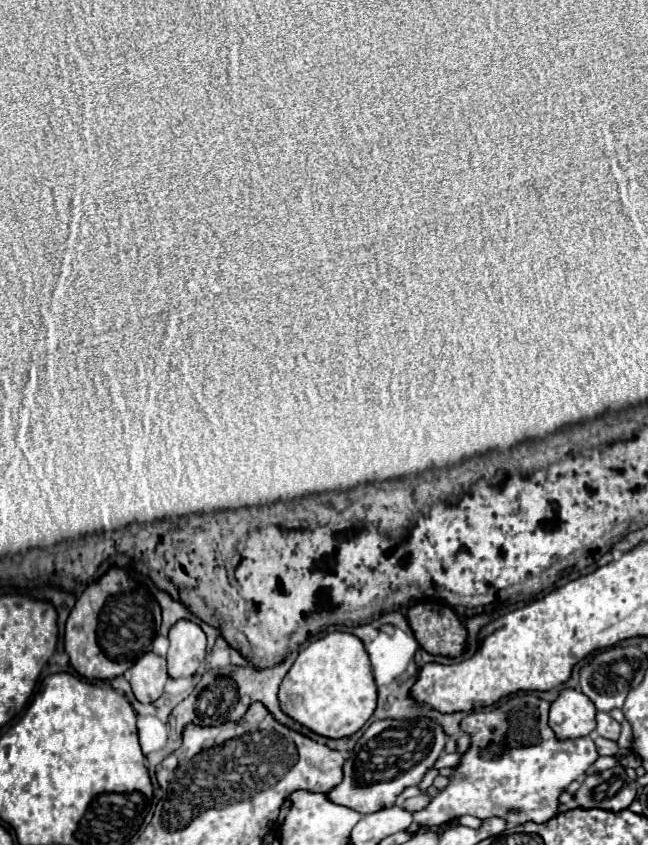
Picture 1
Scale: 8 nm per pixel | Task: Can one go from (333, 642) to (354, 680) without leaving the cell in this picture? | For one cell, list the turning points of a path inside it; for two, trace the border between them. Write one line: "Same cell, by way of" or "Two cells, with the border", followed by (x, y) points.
Same cell, by way of (349, 674)

